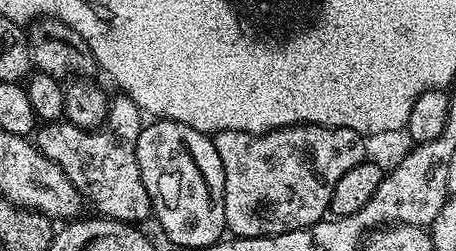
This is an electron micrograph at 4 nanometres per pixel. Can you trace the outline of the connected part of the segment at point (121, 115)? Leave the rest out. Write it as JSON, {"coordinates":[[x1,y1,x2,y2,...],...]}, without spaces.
{"coordinates":[[125,94,110,100,106,123,93,130,78,128,69,122,46,122,37,129,36,147,76,186,97,215,111,220,142,222,150,220,152,209,148,190,140,178,136,142,144,127,144,113]]}

